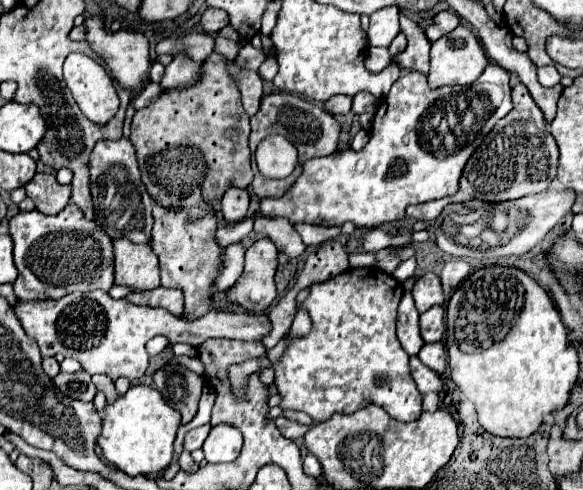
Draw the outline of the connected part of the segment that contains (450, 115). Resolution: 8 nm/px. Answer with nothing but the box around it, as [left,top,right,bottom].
[260,63,512,227]

